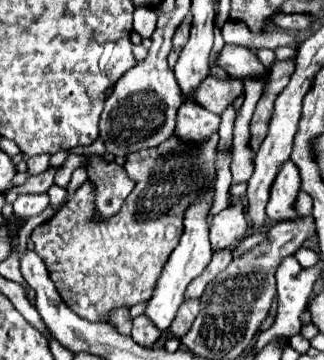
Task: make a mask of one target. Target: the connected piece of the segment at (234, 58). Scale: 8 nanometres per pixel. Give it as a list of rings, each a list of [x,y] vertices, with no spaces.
[[[225,44],[217,64],[221,68],[225,68],[229,72],[229,76],[241,78],[241,80],[253,78],[253,80],[265,82],[265,76],[269,76],[269,68],[265,68],[259,62],[259,58],[255,56],[253,50],[243,48],[243,46],[235,46],[235,44]]]

